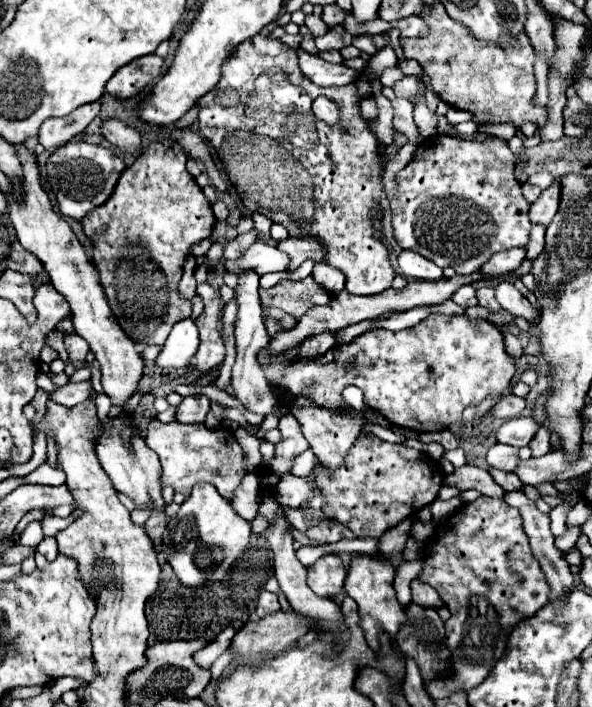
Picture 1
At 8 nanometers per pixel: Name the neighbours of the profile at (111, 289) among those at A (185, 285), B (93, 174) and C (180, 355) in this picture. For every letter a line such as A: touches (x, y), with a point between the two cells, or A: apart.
A: touches (180, 280)
B: touches (107, 199)
C: touches (173, 325)

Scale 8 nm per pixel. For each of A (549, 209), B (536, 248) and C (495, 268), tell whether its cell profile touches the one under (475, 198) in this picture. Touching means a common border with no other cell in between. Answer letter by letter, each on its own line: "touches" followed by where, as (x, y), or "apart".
A: touches (528, 214)
B: touches (528, 235)
C: touches (499, 251)

